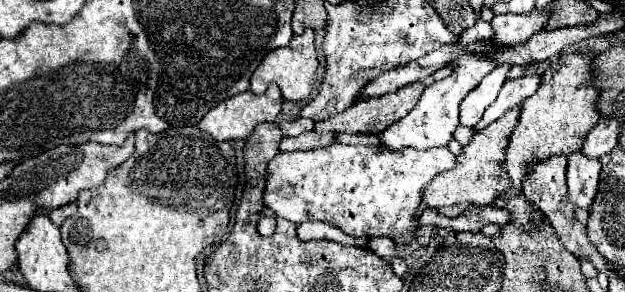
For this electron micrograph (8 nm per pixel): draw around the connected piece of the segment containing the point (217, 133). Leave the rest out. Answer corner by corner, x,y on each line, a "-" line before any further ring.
269,84
267,92
261,94
261,96
247,90
247,92
233,96
233,98
227,98
221,104
217,104
215,108
211,108
201,118
199,128
209,132
215,140
247,140
249,134
253,134
257,124
275,120
275,116
281,112
281,104
283,104
283,98
281,98
281,90
279,90
277,84

